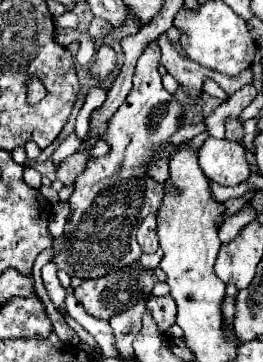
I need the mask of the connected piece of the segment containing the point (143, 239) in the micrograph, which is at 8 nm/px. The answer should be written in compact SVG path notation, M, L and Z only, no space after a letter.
M150 214L144 218L144 222L138 228L138 244L142 246L142 250L146 254L156 252L158 248L158 240L156 240L156 216Z

